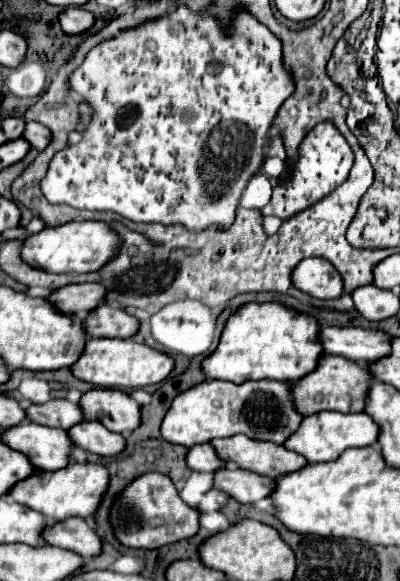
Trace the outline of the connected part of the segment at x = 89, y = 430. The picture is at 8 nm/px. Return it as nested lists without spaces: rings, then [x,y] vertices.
[[[80,422],[68,430],[74,444],[98,454],[98,456],[118,456],[126,448],[126,438],[122,434],[106,430],[100,422]]]

